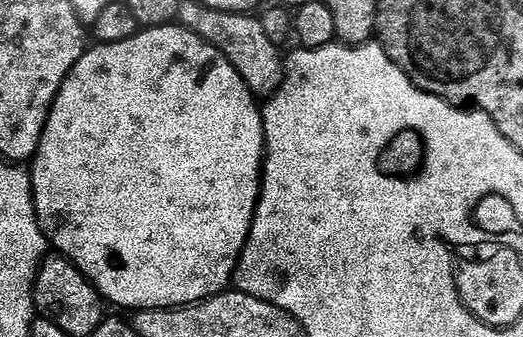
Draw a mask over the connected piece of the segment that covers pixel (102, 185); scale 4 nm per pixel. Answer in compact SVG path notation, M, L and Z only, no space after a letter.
M181 24L139 29L120 44L94 44L68 72L50 109L38 150L32 159L30 180L34 183L34 207L46 241L67 258L88 281L94 284L107 303L123 306L129 312L152 308L174 309L203 302L231 285L238 257L252 228L258 197L262 191L262 163L266 157L266 137L259 99L244 84L240 72L212 44L185 30Z

